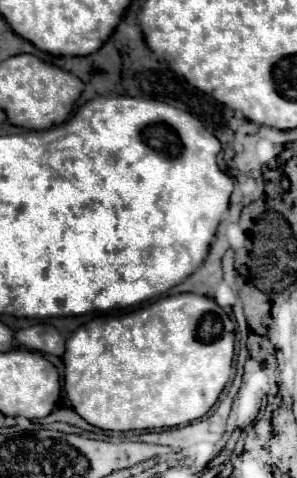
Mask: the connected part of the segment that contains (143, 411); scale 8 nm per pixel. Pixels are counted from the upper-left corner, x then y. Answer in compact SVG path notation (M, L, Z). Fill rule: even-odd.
M182 292L182 294L174 294L174 296L164 296L158 298L152 304L146 304L142 308L130 310L126 314L104 314L98 316L94 320L90 320L88 324L80 326L68 340L66 340L66 352L64 352L64 366L66 366L66 374L64 374L64 390L68 400L72 402L72 408L92 426L98 426L102 430L112 430L112 432L128 432L128 430L152 430L152 428L174 428L174 426L184 426L190 424L192 420L202 418L218 400L220 392L224 390L226 382L230 380L230 372L232 372L232 360L234 360L234 324L232 320L226 316L226 312L208 296L200 296L200 294L192 294L192 292Z

